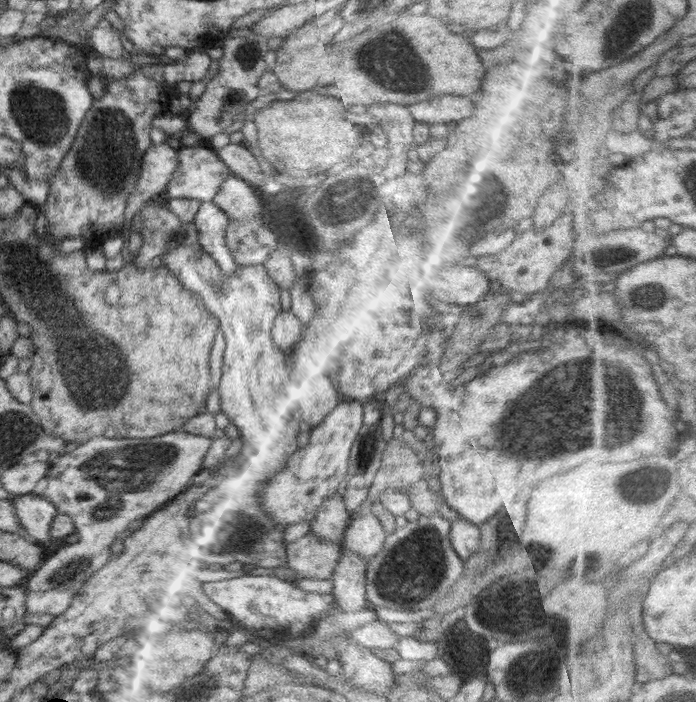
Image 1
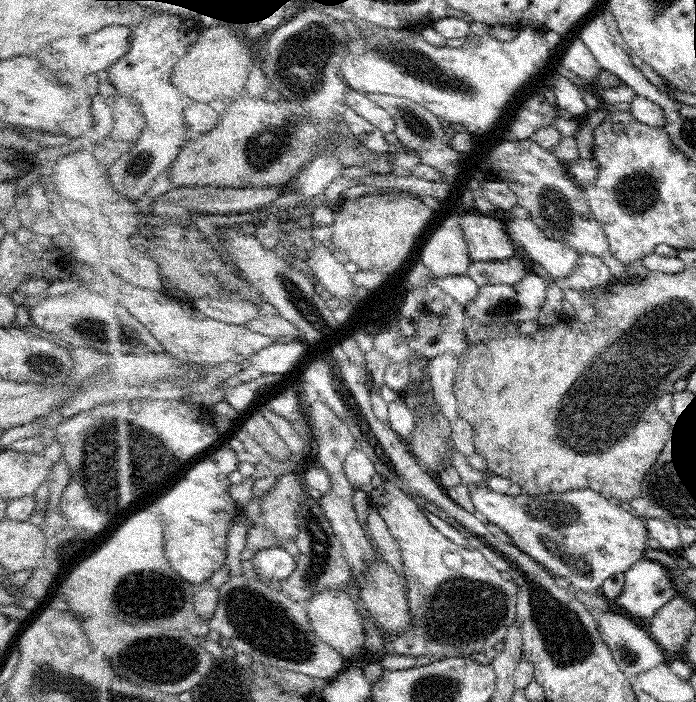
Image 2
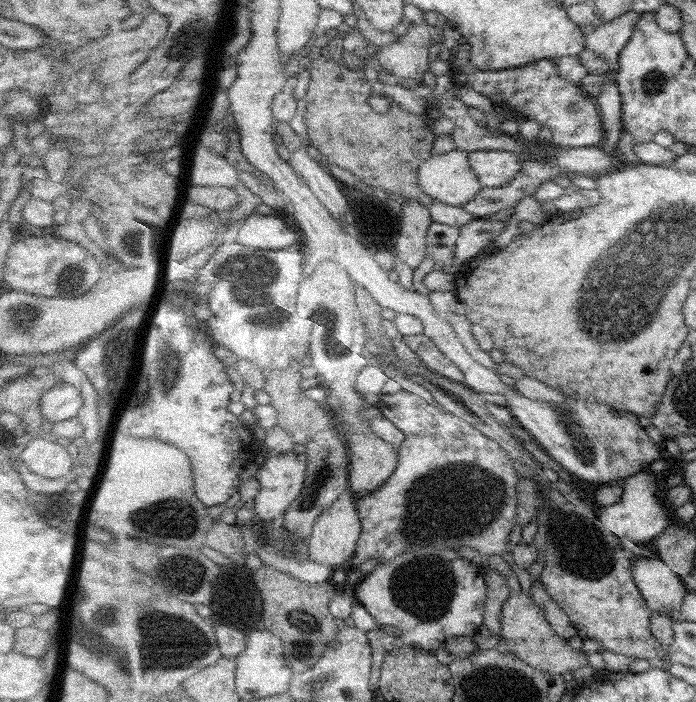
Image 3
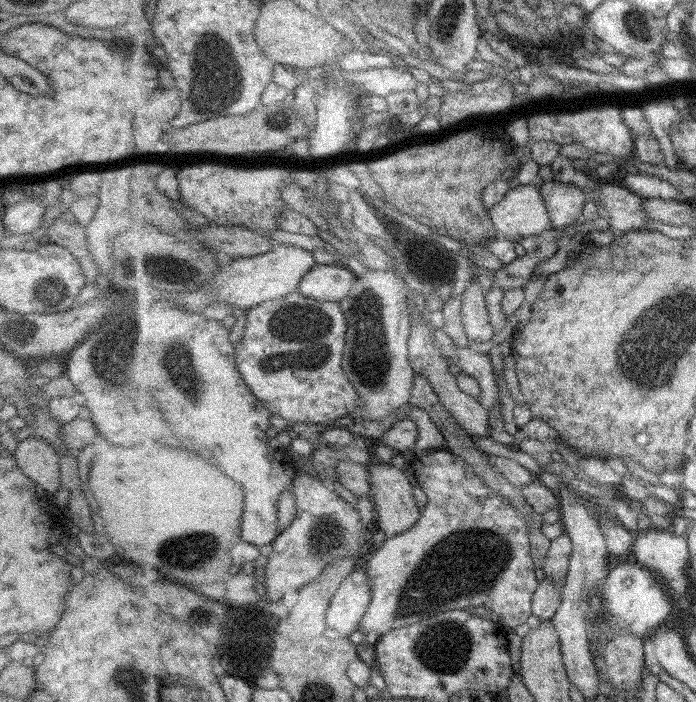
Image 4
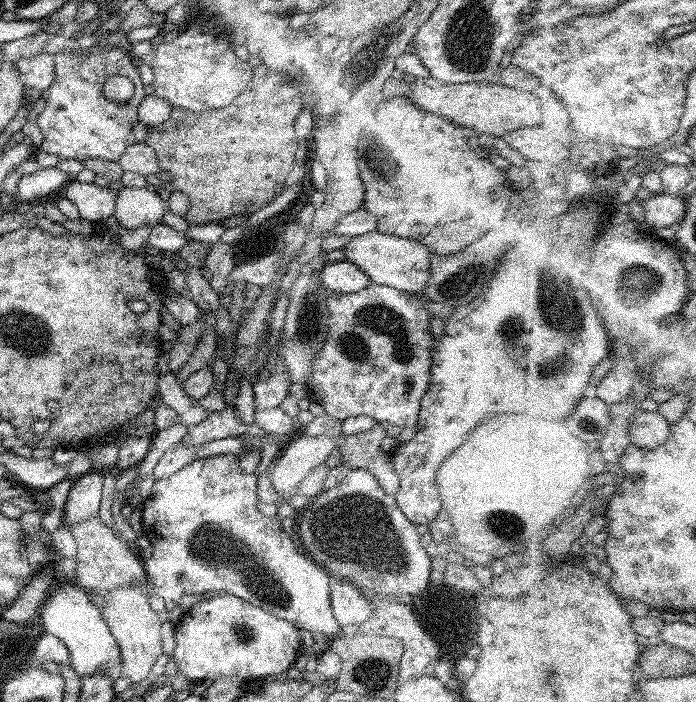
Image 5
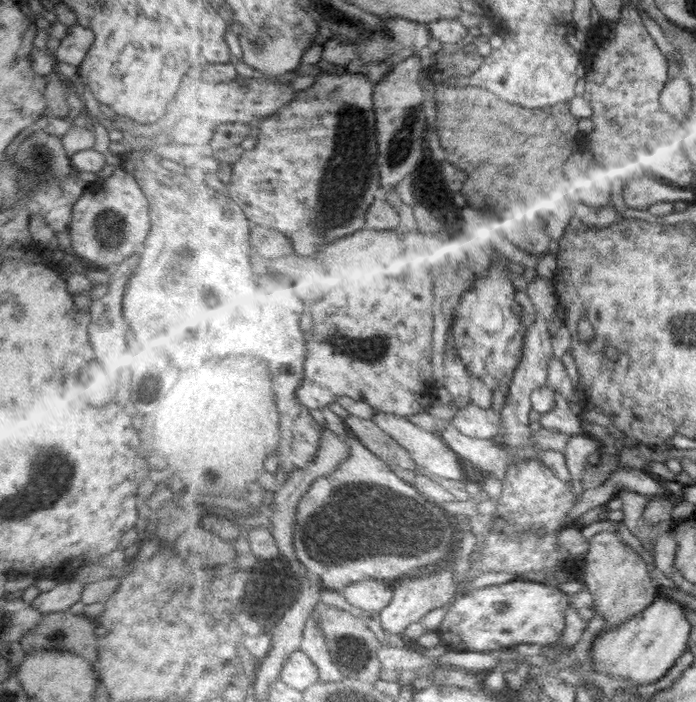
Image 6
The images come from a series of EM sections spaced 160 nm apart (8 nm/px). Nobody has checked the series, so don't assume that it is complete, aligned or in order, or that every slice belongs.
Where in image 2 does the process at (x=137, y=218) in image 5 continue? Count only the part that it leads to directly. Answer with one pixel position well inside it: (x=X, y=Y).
(x=447, y=251)

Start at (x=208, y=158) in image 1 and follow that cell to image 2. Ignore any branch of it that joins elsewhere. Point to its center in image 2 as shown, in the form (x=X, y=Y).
(x=488, y=238)

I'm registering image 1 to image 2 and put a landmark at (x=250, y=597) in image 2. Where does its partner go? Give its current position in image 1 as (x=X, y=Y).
(x=428, y=540)

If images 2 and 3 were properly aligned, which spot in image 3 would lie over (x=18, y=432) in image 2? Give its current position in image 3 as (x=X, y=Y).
(x=49, y=360)

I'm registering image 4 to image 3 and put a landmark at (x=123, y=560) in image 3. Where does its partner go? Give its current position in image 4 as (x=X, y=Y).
(x=148, y=603)

